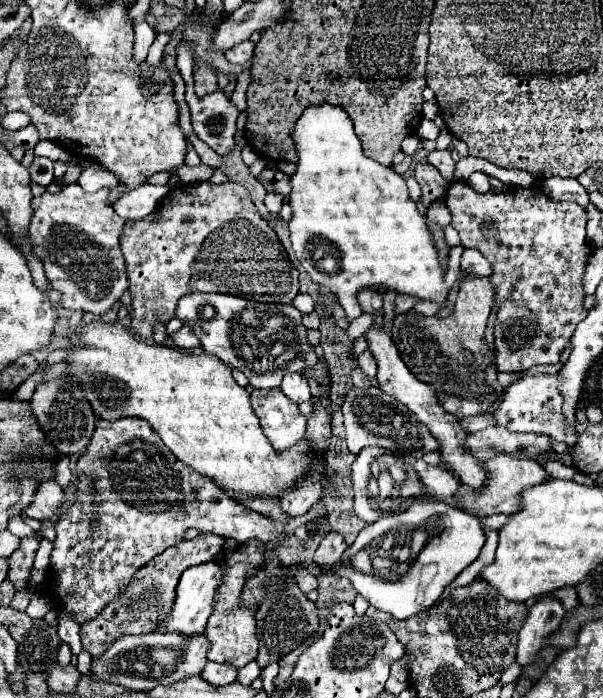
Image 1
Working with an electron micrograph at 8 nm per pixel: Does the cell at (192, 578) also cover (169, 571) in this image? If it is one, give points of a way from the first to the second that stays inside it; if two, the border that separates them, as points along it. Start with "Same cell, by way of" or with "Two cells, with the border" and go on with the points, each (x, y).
Two cells, with the border (155, 631), (155, 625), (160, 620), (163, 620), (167, 611), (171, 609), (175, 598), (175, 589), (182, 572), (192, 566), (214, 561)

